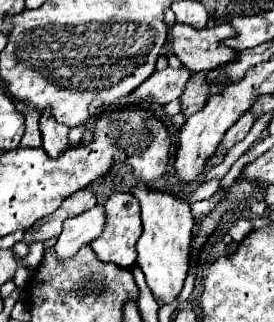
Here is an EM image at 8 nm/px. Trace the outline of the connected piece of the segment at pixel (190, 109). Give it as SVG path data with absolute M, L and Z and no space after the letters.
M195 72L187 86L185 86L185 92L181 94L179 102L181 102L181 112L185 114L185 118L189 114L195 114L197 110L201 110L205 106L209 98L209 90L207 90L207 80L205 80L205 74L203 72Z

